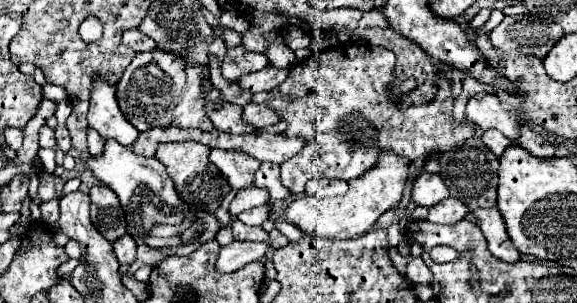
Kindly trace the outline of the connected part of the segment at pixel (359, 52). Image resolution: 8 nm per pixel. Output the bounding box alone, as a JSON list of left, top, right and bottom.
[266,43,474,195]

